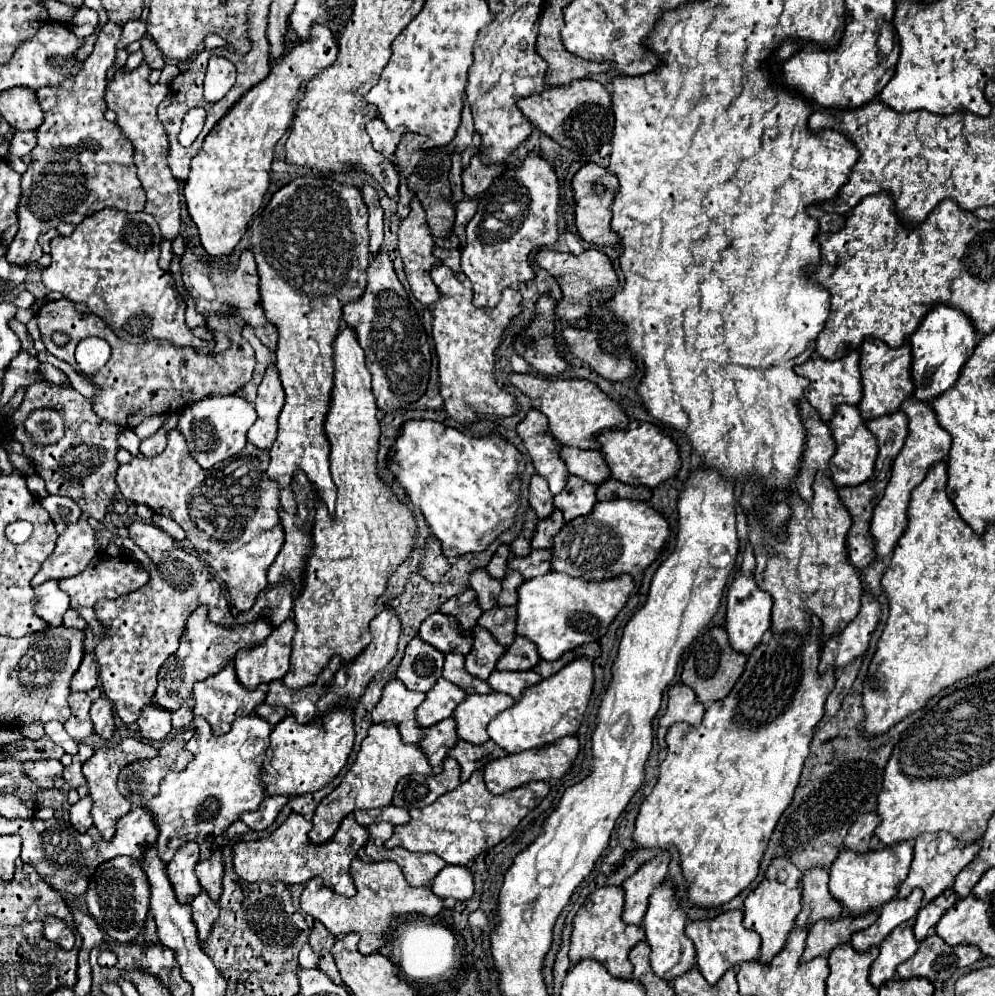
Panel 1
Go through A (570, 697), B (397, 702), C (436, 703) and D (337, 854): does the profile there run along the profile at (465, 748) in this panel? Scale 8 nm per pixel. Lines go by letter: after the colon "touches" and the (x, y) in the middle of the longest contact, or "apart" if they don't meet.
A: touches (499, 745)
B: apart
C: apart
D: apart

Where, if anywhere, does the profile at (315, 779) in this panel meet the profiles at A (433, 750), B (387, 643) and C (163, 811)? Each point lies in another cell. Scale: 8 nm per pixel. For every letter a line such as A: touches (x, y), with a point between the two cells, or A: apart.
A: apart
B: touches (335, 705)
C: touches (264, 760)

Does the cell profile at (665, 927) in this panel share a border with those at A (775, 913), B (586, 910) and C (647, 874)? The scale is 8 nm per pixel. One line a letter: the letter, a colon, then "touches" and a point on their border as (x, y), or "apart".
A: apart
B: touches (643, 932)
C: touches (648, 901)

